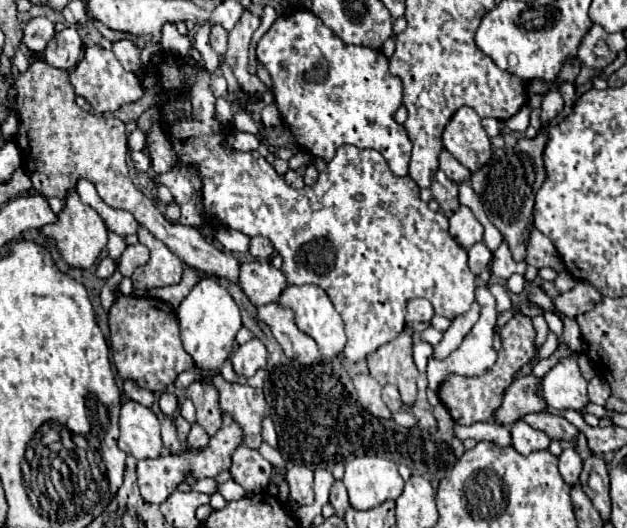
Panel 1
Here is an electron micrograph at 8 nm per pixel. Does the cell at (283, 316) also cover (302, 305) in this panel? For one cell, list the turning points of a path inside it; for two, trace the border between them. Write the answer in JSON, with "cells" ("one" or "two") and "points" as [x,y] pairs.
{"cells":"two","points":[[278,302],[283,307],[293,309],[297,327],[317,342],[319,351],[325,359]]}

